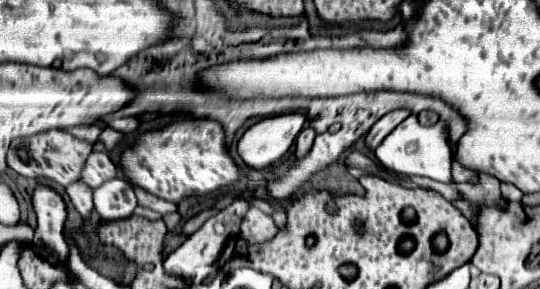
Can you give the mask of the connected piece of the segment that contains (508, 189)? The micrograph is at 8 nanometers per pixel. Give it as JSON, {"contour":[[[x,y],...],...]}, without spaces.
{"contour":[[[502,182],[500,189],[503,198],[508,202],[518,202],[521,201],[523,197],[523,193],[510,183]]]}

